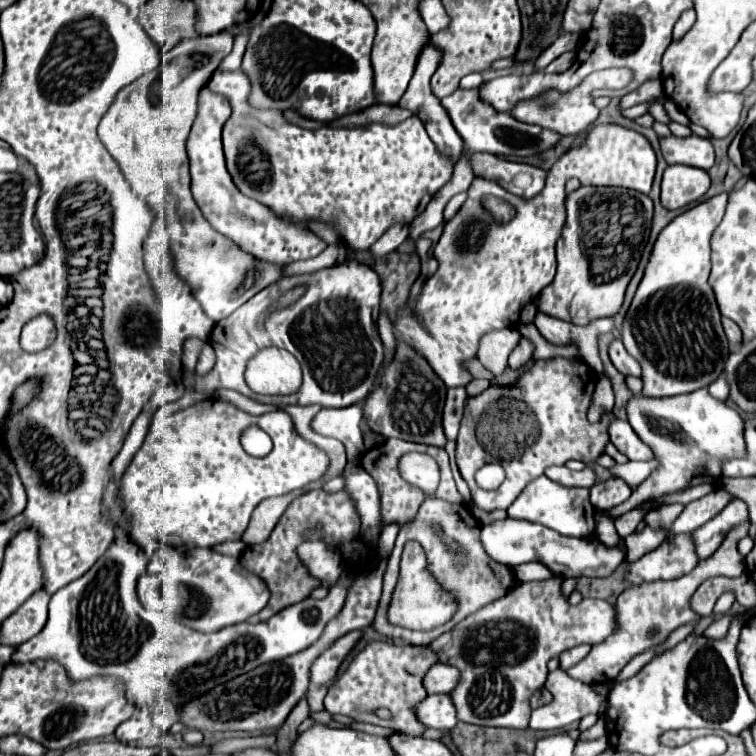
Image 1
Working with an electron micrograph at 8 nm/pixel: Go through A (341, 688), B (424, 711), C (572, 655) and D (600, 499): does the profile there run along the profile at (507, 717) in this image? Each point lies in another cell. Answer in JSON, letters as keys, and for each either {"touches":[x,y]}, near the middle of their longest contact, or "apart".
{"A":{"touches":[435,651]},"B":{"touches":[454,706]},"C":{"touches":[573,647]},"D":"apart"}

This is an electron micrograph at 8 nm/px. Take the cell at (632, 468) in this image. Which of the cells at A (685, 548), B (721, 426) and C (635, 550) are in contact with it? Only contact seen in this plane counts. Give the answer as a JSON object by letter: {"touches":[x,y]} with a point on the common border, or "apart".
{"A":"apart","B":{"touches":[650,473]},"C":"apart"}

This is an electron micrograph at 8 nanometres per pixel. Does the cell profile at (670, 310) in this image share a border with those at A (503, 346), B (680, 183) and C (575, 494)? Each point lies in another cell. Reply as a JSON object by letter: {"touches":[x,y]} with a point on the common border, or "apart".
{"A":"apart","B":{"touches":[693,203]},"C":"apart"}

